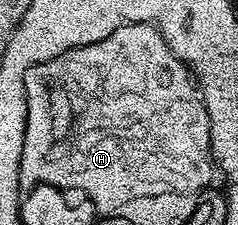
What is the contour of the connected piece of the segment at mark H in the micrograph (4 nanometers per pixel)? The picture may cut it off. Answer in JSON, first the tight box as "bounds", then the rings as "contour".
{"bounds":[19,24,214,209],"contour":[[[122,24],[116,28],[111,35],[103,38],[94,44],[88,44],[82,48],[70,48],[62,56],[56,56],[53,60],[48,60],[45,64],[36,64],[27,70],[25,75],[25,94],[27,96],[27,126],[25,127],[25,137],[23,138],[23,158],[20,162],[19,174],[26,185],[31,181],[53,181],[53,184],[77,185],[89,192],[96,209],[114,209],[120,201],[129,200],[130,197],[144,195],[145,193],[145,172],[151,166],[151,152],[153,154],[169,154],[169,150],[179,150],[183,140],[189,136],[189,144],[185,154],[179,158],[183,166],[188,166],[190,171],[195,172],[202,166],[212,167],[214,165],[213,152],[210,150],[211,134],[209,133],[209,119],[205,104],[201,100],[201,93],[197,91],[197,85],[189,67],[167,46],[167,42],[162,38],[160,32],[152,24]]]}

